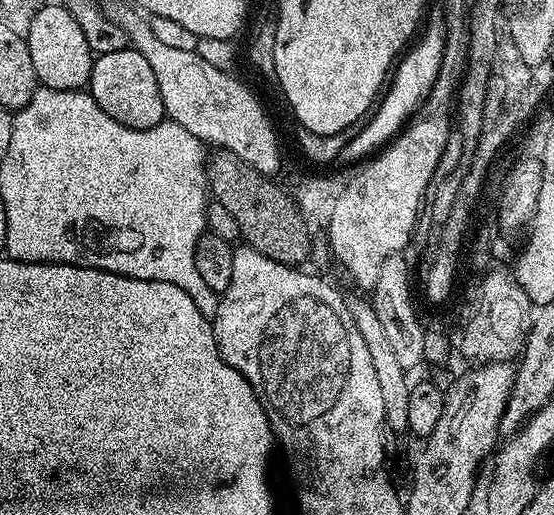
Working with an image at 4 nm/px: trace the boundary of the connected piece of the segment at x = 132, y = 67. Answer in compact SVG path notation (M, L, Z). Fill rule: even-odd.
M128 48L98 55L91 64L89 93L93 100L97 100L101 112L113 116L117 124L144 130L164 121L165 111L161 88L157 88L157 76L153 76L149 60L145 60L145 56L136 50Z

